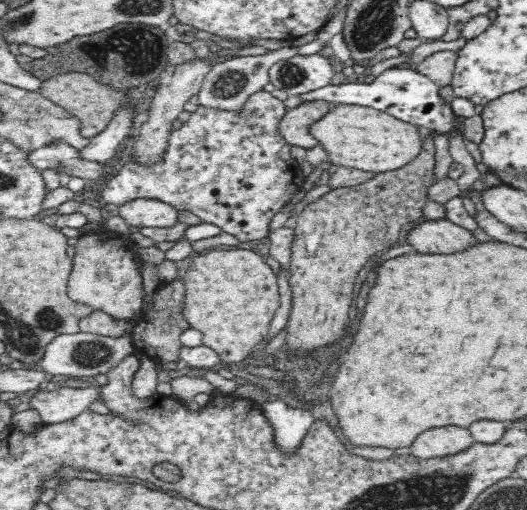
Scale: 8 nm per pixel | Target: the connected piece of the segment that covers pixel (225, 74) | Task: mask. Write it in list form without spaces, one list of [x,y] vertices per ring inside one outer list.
[[[291,45],[261,55],[237,56],[236,58],[220,61],[205,73],[201,89],[197,94],[201,106],[232,112],[236,115],[245,115],[244,108],[249,97],[252,97],[255,93],[260,93],[263,87],[270,82],[269,71],[273,64],[289,59],[297,55],[297,53],[298,47]]]

